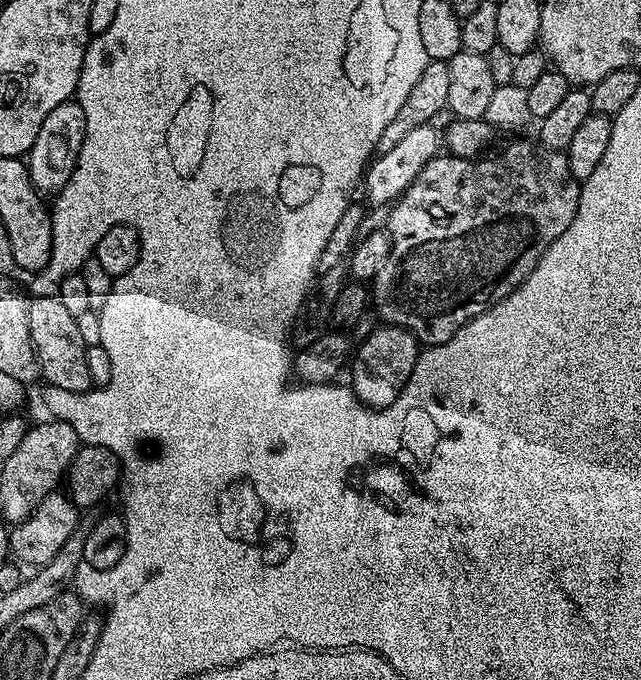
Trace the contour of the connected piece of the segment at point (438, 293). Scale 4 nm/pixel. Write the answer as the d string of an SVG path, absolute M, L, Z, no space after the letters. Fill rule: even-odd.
M535 139L532 140L516 140L513 144L506 145L500 160L484 160L485 158L464 160L460 156L438 154L422 170L422 174L414 178L414 182L404 191L403 196L391 205L386 231L392 240L392 249L386 262L382 262L376 279L370 284L371 303L374 306L376 303L376 312L381 316L384 324L395 324L397 328L413 332L417 341L424 346L446 342L463 324L468 323L475 316L481 316L490 305L501 304L515 288L519 288L524 279L532 273L544 251L558 238L558 234L562 234L562 230L566 230L566 226L574 222L581 181L574 179L570 174L568 158L564 152L556 152Z

